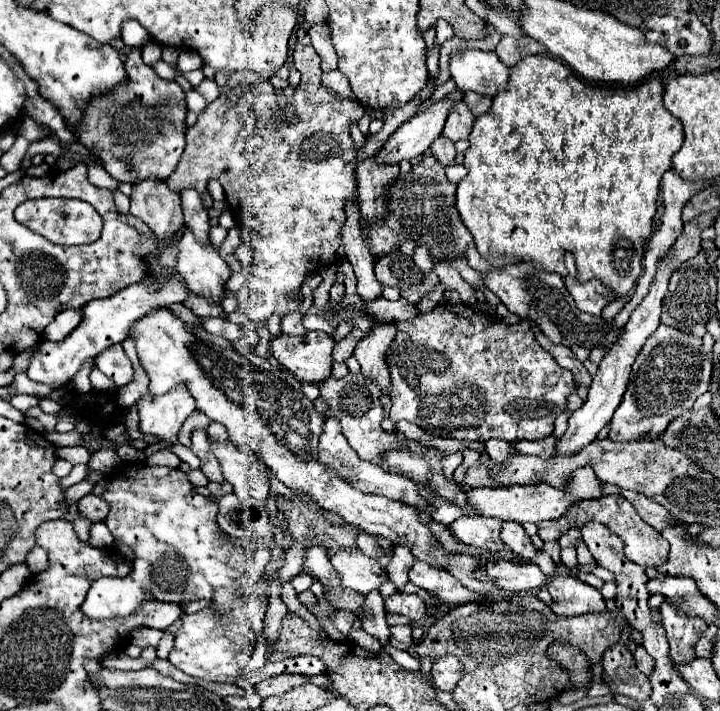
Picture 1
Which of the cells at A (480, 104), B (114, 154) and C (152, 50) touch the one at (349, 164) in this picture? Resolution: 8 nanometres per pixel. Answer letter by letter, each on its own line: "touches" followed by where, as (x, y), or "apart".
A: apart
B: touches (180, 154)
C: apart

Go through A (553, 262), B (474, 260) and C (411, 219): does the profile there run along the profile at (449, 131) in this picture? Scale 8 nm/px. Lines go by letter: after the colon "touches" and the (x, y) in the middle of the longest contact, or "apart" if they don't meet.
A: touches (471, 129)
B: apart
C: apart

